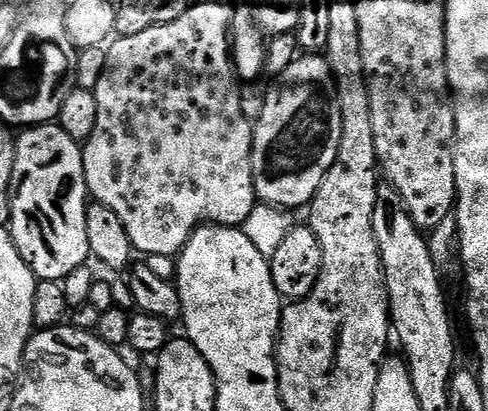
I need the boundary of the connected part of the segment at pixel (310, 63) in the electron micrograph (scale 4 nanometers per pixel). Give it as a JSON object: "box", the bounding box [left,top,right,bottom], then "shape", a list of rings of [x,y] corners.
{"box":[252,53,342,209],"shape":[[[302,53],[288,65],[285,72],[276,79],[274,88],[262,103],[262,112],[253,120],[254,140],[252,141],[252,173],[254,193],[263,203],[283,209],[305,208],[312,200],[320,181],[332,169],[340,149],[342,118],[338,104],[338,89],[334,85],[334,74],[330,62],[322,53]]]}

